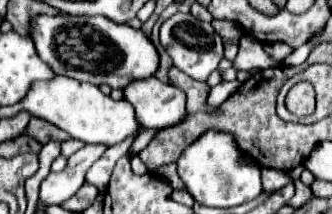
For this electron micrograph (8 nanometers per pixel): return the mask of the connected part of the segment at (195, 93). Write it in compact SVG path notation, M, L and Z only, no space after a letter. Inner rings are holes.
M176 67L170 69L170 83L180 87L186 97L188 97L188 103L186 103L186 111L188 113L196 113L196 111L218 111L218 107L210 107L208 105L208 93L210 93L210 85L206 81L196 81L192 77L188 77L186 73L178 71Z

